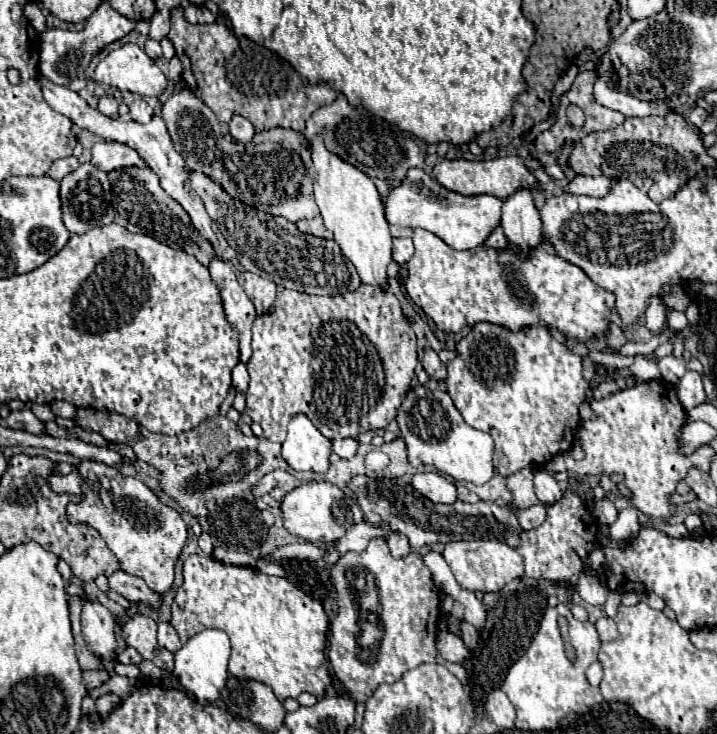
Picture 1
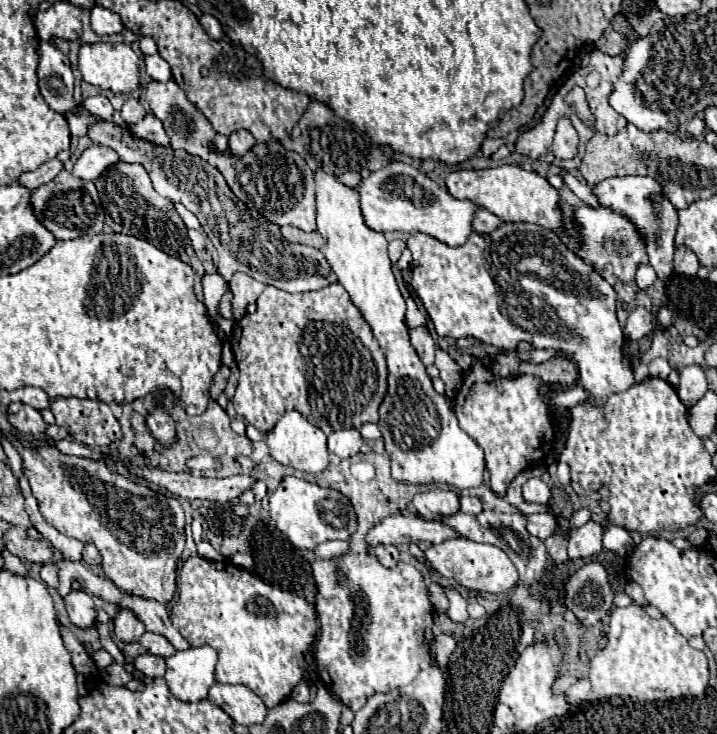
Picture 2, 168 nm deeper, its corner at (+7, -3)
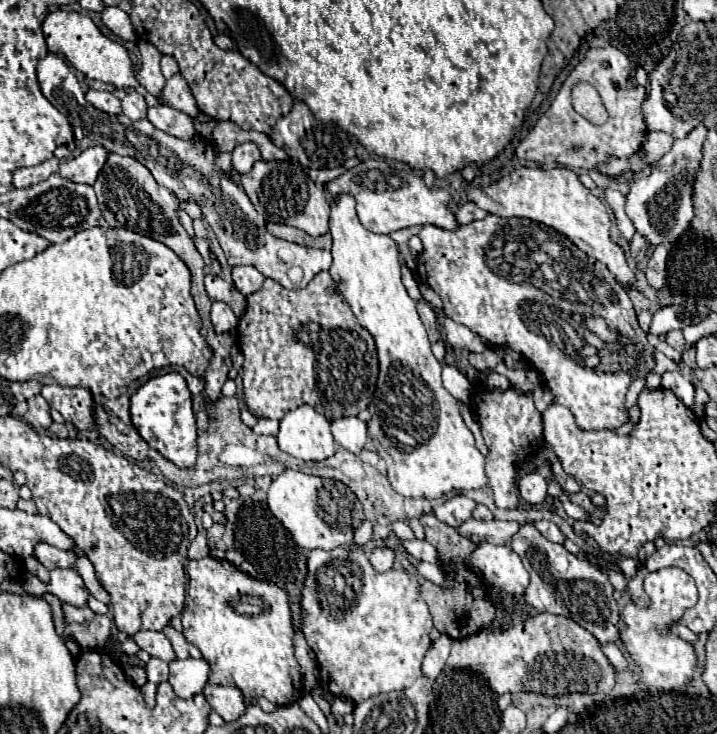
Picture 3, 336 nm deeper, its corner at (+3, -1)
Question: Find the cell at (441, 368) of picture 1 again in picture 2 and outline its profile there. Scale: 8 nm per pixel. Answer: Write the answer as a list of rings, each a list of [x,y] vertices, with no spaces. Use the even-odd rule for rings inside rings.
[[[418,327],[418,329],[412,329],[410,331],[410,341],[416,349],[416,353],[420,355],[422,363],[428,367],[434,363],[434,349],[436,349],[436,343],[434,339],[430,337],[428,329],[426,327]]]

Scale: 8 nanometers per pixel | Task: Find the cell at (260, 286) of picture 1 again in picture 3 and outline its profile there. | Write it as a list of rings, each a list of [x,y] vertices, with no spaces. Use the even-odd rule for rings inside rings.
[[[244,265],[232,269],[232,279],[234,279],[236,289],[242,295],[250,295],[250,293],[258,291],[262,287],[262,283],[264,283],[264,275],[258,269],[244,267]]]

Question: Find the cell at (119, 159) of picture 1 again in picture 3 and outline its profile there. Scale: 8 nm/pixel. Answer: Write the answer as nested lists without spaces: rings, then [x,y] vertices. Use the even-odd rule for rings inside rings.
[[[90,147],[86,151],[82,151],[78,157],[62,161],[60,163],[60,175],[68,181],[74,183],[86,183],[86,185],[94,185],[104,161],[108,157],[108,151],[104,147]]]

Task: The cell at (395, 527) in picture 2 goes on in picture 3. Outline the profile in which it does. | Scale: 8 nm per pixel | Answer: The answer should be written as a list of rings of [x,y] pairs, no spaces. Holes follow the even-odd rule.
[[[470,519],[458,527],[458,533],[466,535],[468,539],[472,539],[476,543],[486,541],[486,543],[508,545],[520,527],[522,525],[516,521],[496,521],[496,519],[476,521],[476,519]]]

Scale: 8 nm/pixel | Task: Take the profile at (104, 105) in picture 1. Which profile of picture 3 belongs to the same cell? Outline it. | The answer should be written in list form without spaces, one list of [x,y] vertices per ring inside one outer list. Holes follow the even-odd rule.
[[[90,89],[86,93],[86,101],[92,103],[98,111],[104,111],[108,115],[118,115],[120,113],[120,99],[114,97],[112,93],[108,93],[108,91],[94,91],[94,89]]]

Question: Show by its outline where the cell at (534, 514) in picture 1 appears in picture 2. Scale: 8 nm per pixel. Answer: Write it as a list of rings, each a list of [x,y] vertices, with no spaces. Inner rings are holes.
[[[534,513],[534,515],[528,515],[526,529],[528,529],[530,535],[534,535],[534,537],[544,541],[546,537],[554,535],[554,531],[556,531],[556,517],[552,513]]]

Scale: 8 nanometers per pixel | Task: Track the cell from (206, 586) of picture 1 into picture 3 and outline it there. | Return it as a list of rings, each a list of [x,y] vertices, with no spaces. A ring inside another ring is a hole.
[[[226,559],[190,561],[182,627],[186,641],[198,647],[210,663],[210,683],[238,687],[246,703],[266,697],[282,707],[302,697],[300,665],[292,649],[292,611],[280,587],[242,573]]]

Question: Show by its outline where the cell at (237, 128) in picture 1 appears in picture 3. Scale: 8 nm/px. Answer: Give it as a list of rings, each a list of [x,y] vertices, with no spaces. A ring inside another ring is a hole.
[[[242,143],[232,151],[232,167],[240,175],[248,173],[256,161],[260,161],[260,151],[254,143]]]

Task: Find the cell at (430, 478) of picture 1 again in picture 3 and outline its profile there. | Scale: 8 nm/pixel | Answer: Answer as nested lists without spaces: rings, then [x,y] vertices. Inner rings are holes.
[[[454,495],[446,503],[434,507],[434,515],[450,527],[458,527],[458,525],[462,525],[464,521],[468,521],[472,517],[474,509],[476,509],[474,499],[464,497],[464,495]]]

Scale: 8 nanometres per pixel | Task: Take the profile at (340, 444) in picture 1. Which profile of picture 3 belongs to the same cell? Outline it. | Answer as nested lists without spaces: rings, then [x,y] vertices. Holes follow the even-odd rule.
[[[340,417],[332,421],[332,435],[334,441],[340,443],[344,449],[352,453],[360,453],[364,443],[366,443],[366,423],[360,421],[358,417]]]

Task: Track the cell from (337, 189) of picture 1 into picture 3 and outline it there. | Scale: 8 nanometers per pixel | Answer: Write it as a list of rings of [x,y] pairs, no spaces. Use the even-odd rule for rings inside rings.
[[[340,195],[340,199],[332,203],[330,233],[334,239],[332,245],[334,263],[330,267],[330,275],[338,283],[338,289],[342,291],[342,297],[350,305],[358,323],[364,329],[368,329],[368,333],[374,337],[376,343],[380,373],[376,381],[376,391],[368,405],[368,411],[372,415],[368,423],[368,433],[372,437],[378,455],[386,461],[388,481],[392,489],[404,497],[426,497],[426,499],[438,499],[440,495],[450,493],[452,489],[456,491],[480,489],[488,483],[488,477],[484,473],[484,455],[476,449],[474,435],[460,415],[458,399],[454,399],[442,387],[440,379],[442,365],[430,351],[430,341],[418,317],[416,303],[408,297],[400,279],[398,247],[390,239],[390,235],[378,235],[368,231],[358,221],[354,205],[356,201],[350,195]]]

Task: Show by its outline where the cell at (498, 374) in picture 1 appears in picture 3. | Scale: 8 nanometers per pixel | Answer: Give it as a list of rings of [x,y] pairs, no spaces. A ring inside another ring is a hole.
[[[514,389],[506,393],[478,393],[474,399],[478,423],[482,429],[482,437],[488,447],[486,455],[486,475],[490,479],[490,487],[494,491],[494,503],[500,509],[516,509],[518,507],[518,487],[516,487],[516,461],[522,461],[528,453],[538,449],[544,443],[542,435],[542,415],[534,407],[530,395],[518,395]]]

